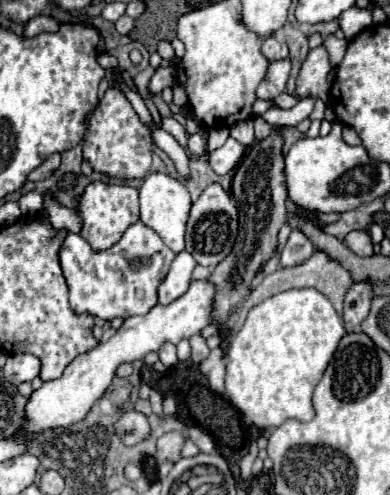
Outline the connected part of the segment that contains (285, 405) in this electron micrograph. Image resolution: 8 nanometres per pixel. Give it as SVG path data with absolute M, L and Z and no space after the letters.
M316 288L286 290L264 300L248 312L244 326L226 348L226 394L230 402L258 428L278 428L290 418L300 422L312 420L312 392L320 382L328 362L332 360L342 336L344 324L340 316L336 314L330 300Z

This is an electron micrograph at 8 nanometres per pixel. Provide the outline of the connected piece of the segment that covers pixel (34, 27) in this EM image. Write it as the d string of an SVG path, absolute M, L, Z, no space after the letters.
M40 14L28 22L28 26L24 28L24 38L32 38L32 36L38 36L42 32L56 32L58 28L60 28L60 24L52 16Z

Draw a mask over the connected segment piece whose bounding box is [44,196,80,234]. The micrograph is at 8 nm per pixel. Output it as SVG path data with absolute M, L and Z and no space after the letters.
M50 196L44 198L44 212L50 216L50 224L54 228L66 228L70 232L80 232L80 214L74 210L68 210L64 206L60 206L56 200L52 200Z

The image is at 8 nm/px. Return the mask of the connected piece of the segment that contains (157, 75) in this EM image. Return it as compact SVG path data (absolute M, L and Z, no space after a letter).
M168 66L168 68L158 68L150 80L150 92L152 94L160 94L162 88L166 86L174 86L176 84L176 78L174 78L174 68Z

